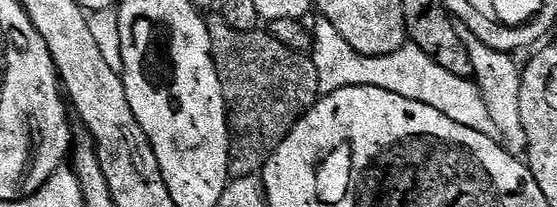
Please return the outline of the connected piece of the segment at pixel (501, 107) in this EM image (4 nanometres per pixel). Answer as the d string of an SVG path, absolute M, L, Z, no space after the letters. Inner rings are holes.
M453 16L451 21L454 33L462 39L466 46L467 55L470 57L472 67L472 77L476 86L480 90L487 111L495 123L495 132L502 135L502 145L516 158L527 156L528 146L526 145L526 133L522 129L521 114L518 108L518 93L520 92L520 67L514 63L515 59L509 52L491 49L470 33L470 29L463 24L462 20Z

